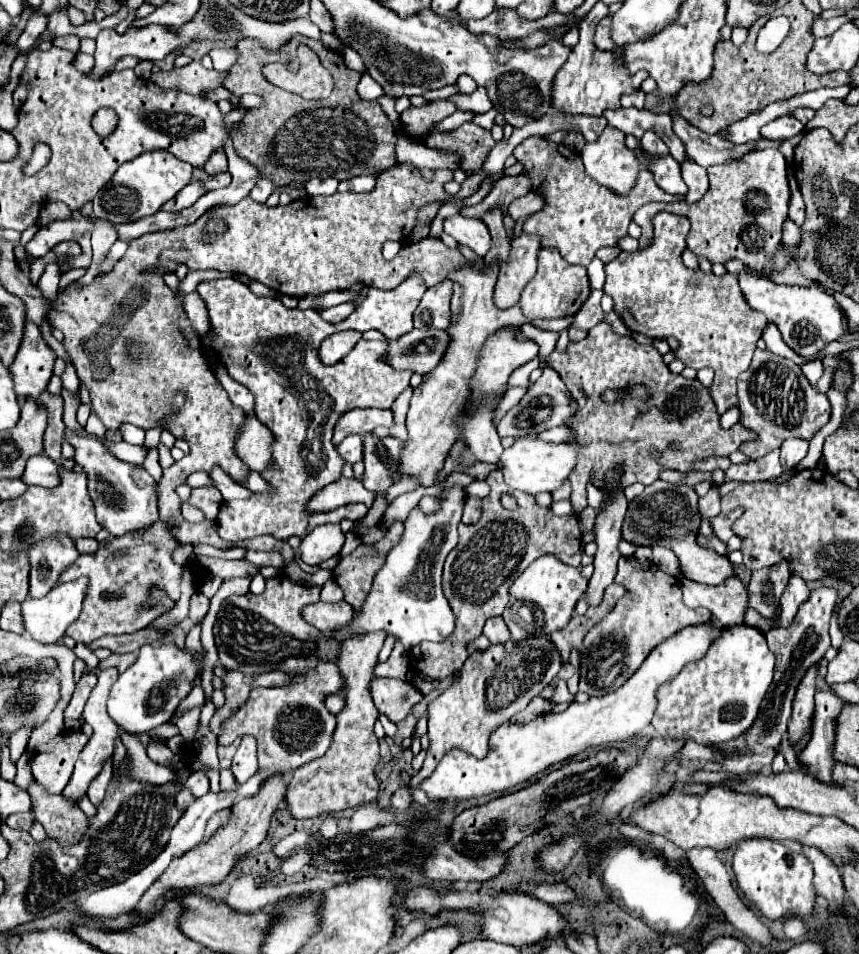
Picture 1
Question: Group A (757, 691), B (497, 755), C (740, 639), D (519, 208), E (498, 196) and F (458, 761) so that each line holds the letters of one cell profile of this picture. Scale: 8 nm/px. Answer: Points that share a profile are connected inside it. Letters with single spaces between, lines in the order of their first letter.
A C
B F
D
E

